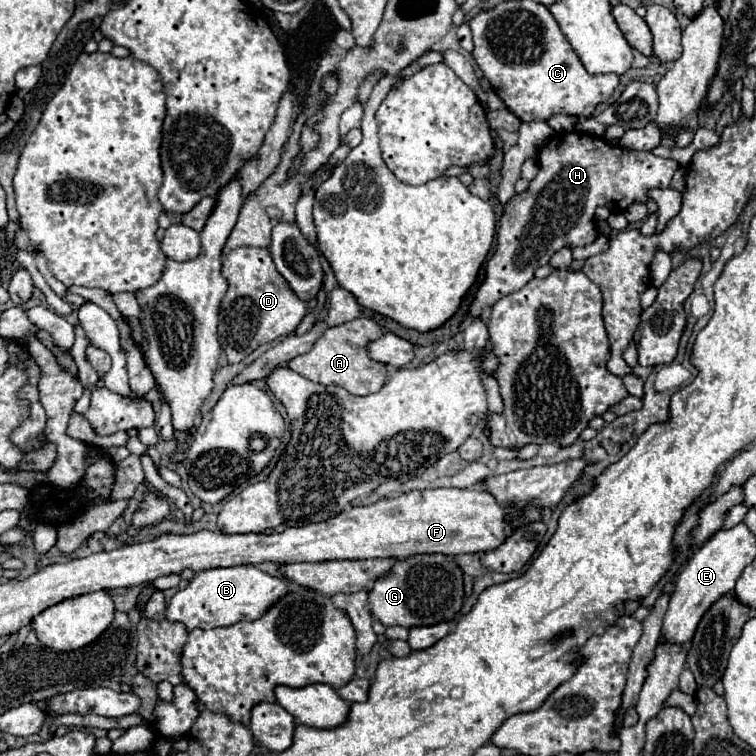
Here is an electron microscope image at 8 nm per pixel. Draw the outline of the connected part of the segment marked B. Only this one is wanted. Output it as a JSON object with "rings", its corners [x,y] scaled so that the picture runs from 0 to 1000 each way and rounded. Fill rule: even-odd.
{"rings":[[[307,749],[307,751],[278,751],[259,757],[246,778],[235,780],[220,802],[220,820],[238,823],[246,833],[257,831],[288,831],[307,828],[320,820],[344,817],[370,788],[381,783],[378,767],[344,757],[336,749]]]}

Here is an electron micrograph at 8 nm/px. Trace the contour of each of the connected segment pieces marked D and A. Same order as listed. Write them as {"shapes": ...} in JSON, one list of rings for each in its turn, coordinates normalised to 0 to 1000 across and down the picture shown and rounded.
{"shapes":[[[[310,328],[302,333],[299,344],[294,347],[294,365],[302,373],[302,386],[294,394],[291,405],[291,429],[288,429],[288,452],[299,466],[304,481],[320,479],[331,466],[336,466],[344,455],[354,455],[370,444],[386,442],[399,421],[405,418],[405,402],[386,386],[381,373],[368,362],[357,333],[352,328]]],[[[481,418],[450,431],[431,434],[426,444],[418,450],[418,455],[413,458],[413,463],[386,474],[381,479],[381,487],[418,508],[429,508],[429,511],[442,508],[460,516],[468,524],[484,524],[500,519],[511,505],[511,481],[489,476],[484,466],[484,455],[489,450],[497,450],[500,444],[505,444],[505,434]]]]}

